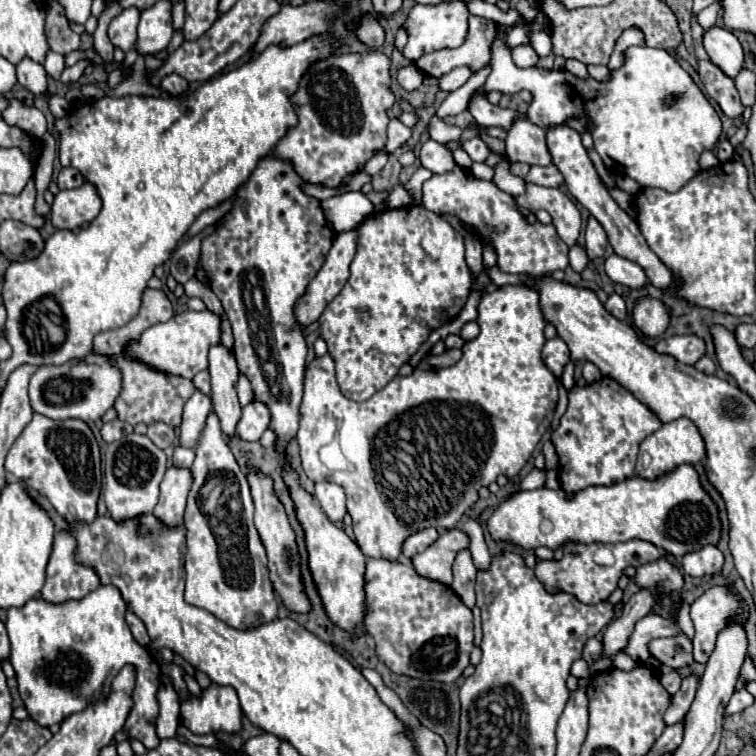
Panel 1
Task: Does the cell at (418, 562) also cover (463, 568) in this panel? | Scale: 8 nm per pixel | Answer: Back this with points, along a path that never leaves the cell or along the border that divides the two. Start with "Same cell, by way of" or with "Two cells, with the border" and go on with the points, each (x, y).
Two cells, with the border (451, 586), (453, 583), (452, 565), (453, 562), (456, 560), (456, 555), (458, 554), (458, 551), (468, 548)

